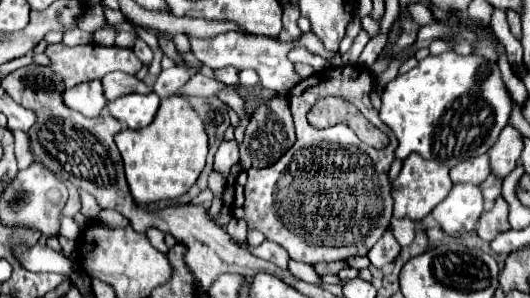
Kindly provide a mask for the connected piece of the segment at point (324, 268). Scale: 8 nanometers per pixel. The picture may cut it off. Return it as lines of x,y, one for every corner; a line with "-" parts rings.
337,261
335,263
317,263
314,265
316,273
318,275
328,275
328,273
338,273
341,269
346,267
346,263
344,261

